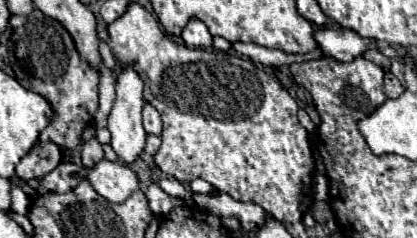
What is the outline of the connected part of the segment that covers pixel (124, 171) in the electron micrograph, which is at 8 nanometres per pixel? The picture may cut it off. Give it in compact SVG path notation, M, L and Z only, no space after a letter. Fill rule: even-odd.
M102 160L90 168L86 180L108 202L124 202L138 188L136 174L128 166L110 160Z

